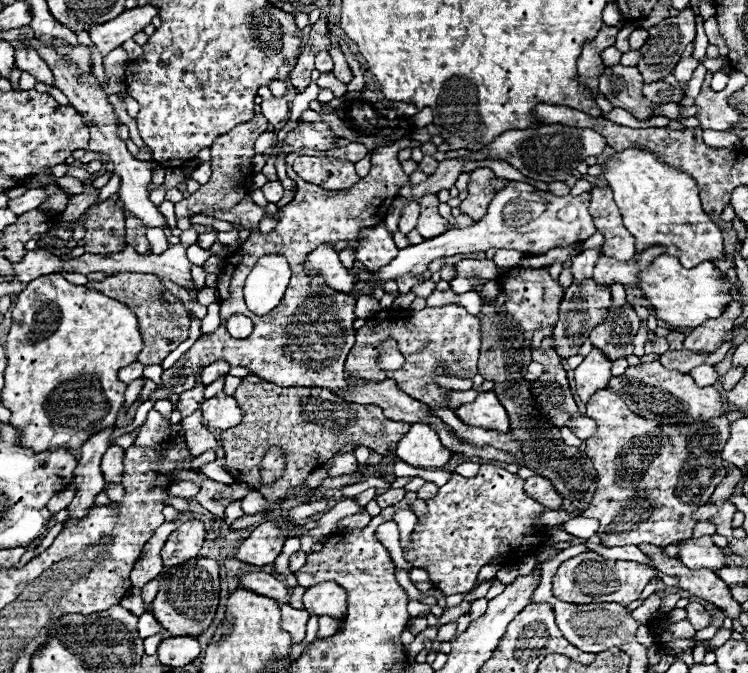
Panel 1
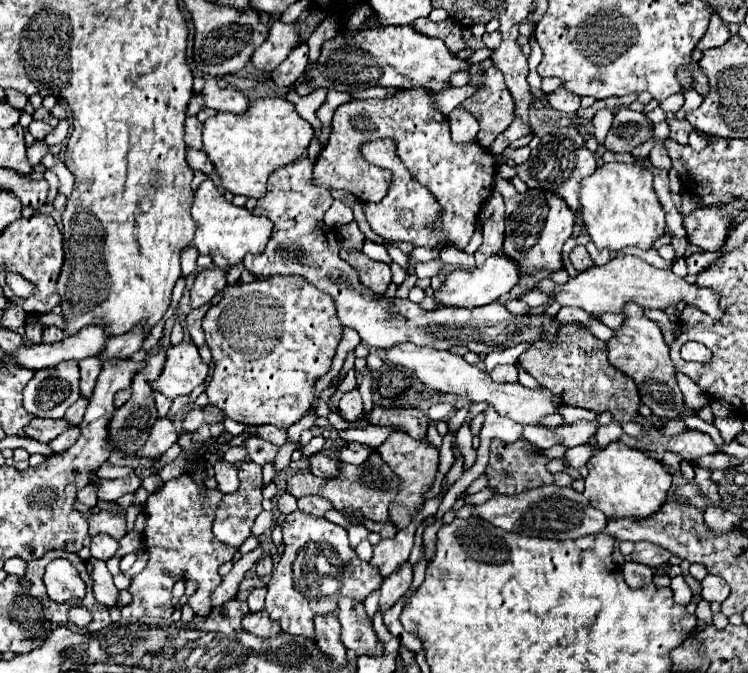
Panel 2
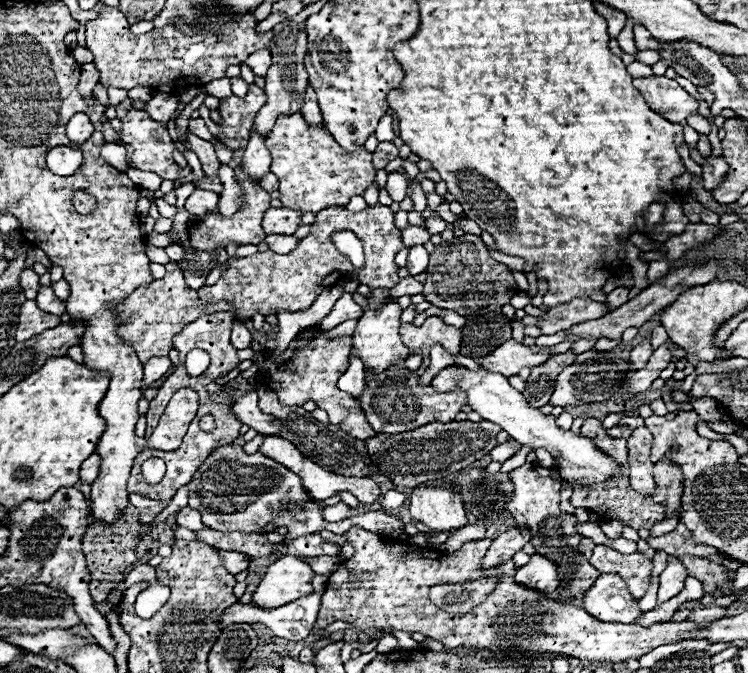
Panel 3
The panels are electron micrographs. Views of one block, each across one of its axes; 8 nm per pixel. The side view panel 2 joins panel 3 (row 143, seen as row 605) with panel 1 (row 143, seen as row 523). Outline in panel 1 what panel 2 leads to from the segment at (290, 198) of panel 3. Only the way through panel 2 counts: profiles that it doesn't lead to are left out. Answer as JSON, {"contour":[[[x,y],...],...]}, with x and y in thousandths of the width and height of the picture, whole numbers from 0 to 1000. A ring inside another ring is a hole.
{"contour":[[[401,184],[390,196],[385,196],[377,223],[396,226],[404,220],[420,220],[420,223],[444,223],[449,202],[441,196],[439,184]]]}

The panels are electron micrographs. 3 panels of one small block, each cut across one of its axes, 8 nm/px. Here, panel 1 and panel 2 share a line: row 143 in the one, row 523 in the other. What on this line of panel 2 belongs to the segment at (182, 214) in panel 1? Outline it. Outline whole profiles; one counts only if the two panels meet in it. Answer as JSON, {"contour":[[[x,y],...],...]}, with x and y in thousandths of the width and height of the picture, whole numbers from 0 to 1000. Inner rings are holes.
{"contour":[[[326,684],[318,695],[318,710],[321,710],[321,728],[316,734],[302,734],[299,746],[294,749],[294,758],[289,764],[289,776],[283,782],[283,790],[294,805],[305,805],[307,811],[321,811],[334,793],[342,767],[350,761],[350,692],[340,689],[337,684]]]}

